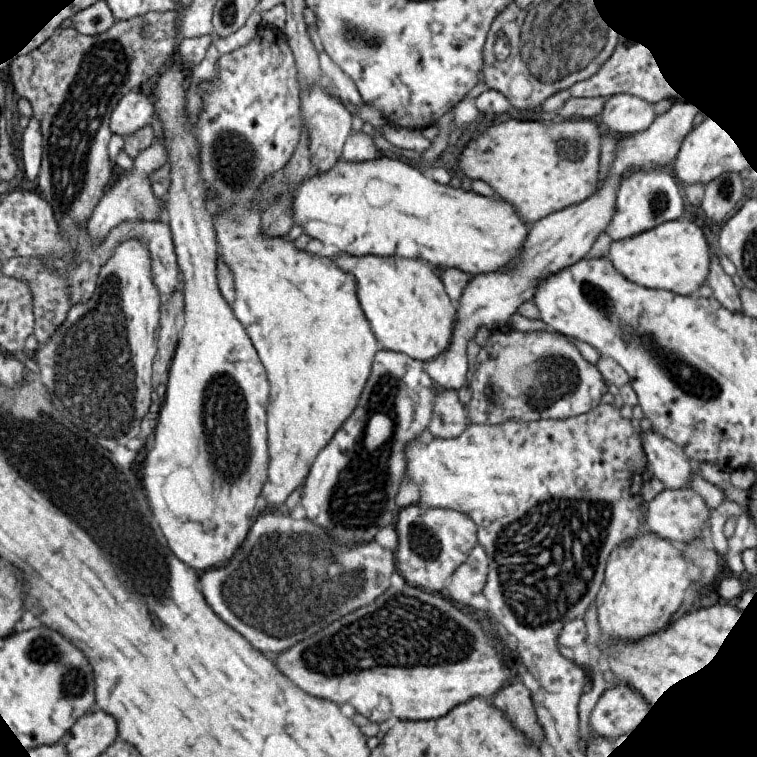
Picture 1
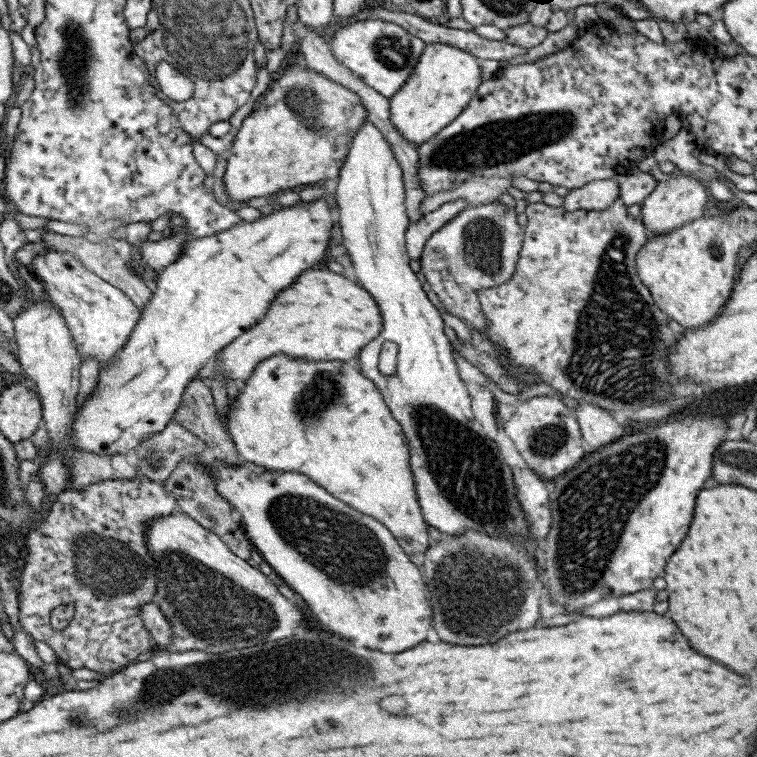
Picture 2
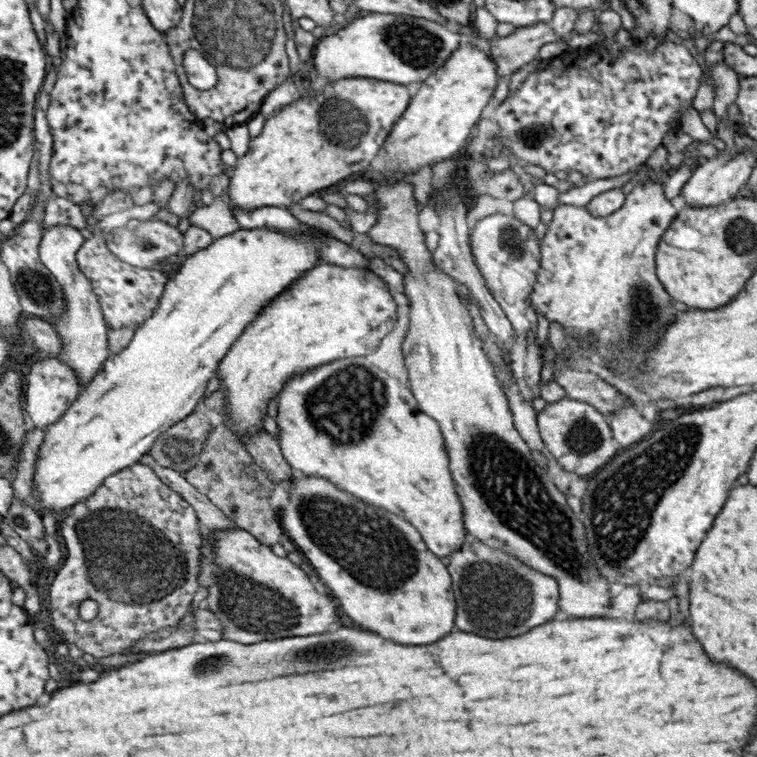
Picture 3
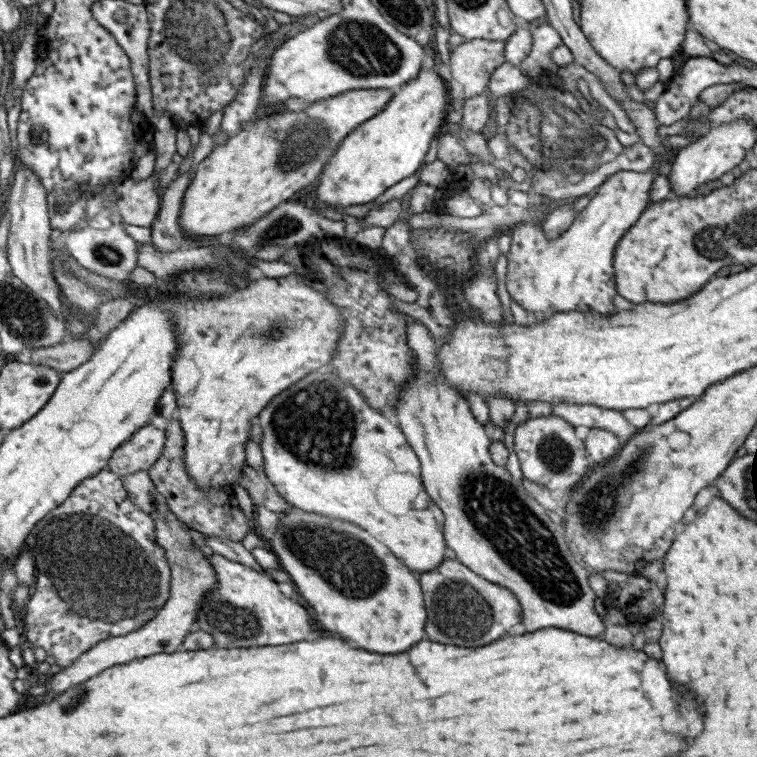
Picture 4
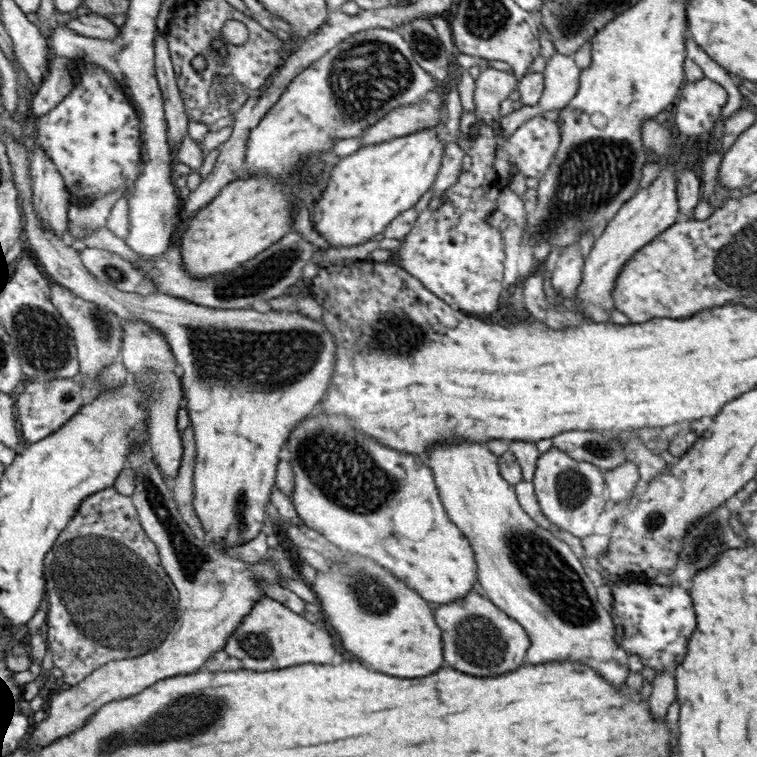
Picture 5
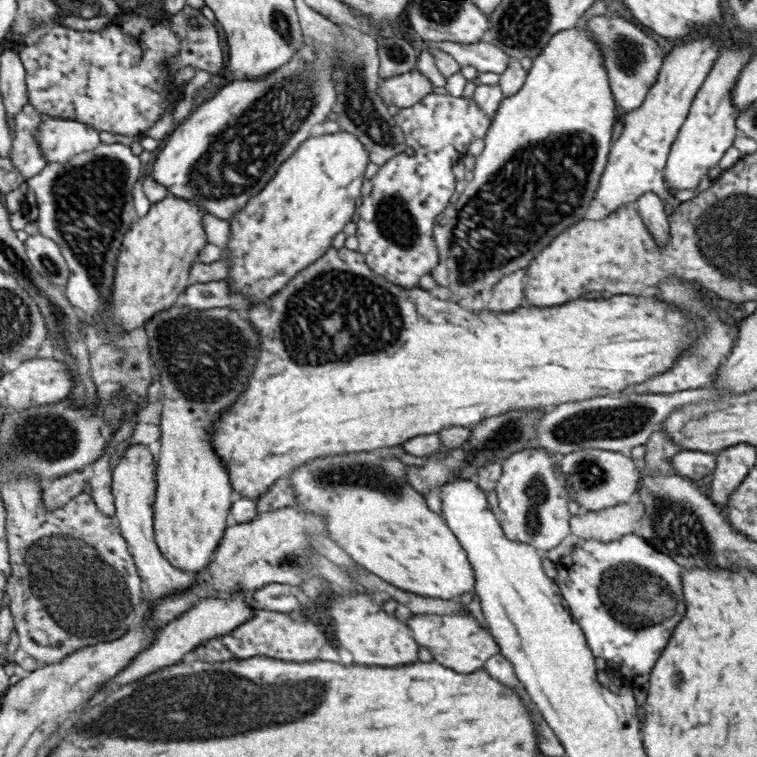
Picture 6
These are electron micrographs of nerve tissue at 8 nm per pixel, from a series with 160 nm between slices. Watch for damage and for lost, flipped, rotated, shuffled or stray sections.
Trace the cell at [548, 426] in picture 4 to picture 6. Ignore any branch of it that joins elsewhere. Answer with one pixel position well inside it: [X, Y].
[534, 506]

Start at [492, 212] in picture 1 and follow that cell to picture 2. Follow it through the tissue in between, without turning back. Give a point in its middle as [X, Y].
[224, 284]

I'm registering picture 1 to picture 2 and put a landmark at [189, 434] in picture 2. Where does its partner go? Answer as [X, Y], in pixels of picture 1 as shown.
[222, 258]

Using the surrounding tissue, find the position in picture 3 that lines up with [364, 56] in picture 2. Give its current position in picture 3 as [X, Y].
[396, 48]

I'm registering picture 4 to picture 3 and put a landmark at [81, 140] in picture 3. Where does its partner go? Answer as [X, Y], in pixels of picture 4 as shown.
[49, 150]

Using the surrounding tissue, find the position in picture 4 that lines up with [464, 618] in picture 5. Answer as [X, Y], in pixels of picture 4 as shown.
[446, 595]

